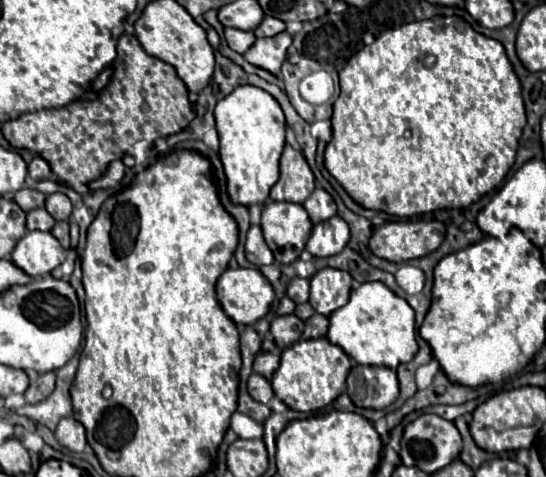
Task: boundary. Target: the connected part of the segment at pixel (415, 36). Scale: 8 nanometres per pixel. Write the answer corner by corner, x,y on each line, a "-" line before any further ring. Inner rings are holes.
435,16
421,22
411,22
399,28
385,30
371,46
365,46
363,50
359,50
349,58
345,68
339,72
339,80
341,80
341,94
333,104
333,118
331,118
333,140
327,144
325,150
325,166
335,176
335,180
349,192
349,196
363,208
383,210
400,218
420,216
441,209
467,208
469,204
477,202
485,192
497,188
515,162
517,144
527,124
519,78
515,76
511,62
507,60
503,44
499,44
499,40
475,32
471,24
465,22
461,16
449,16
449,18
-
427,54
433,54
437,58
433,68
423,66
423,58

